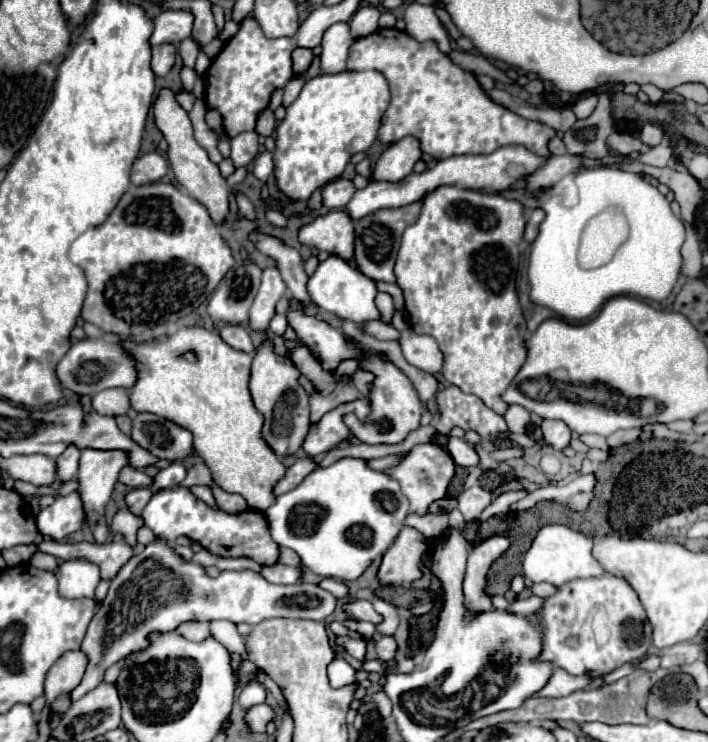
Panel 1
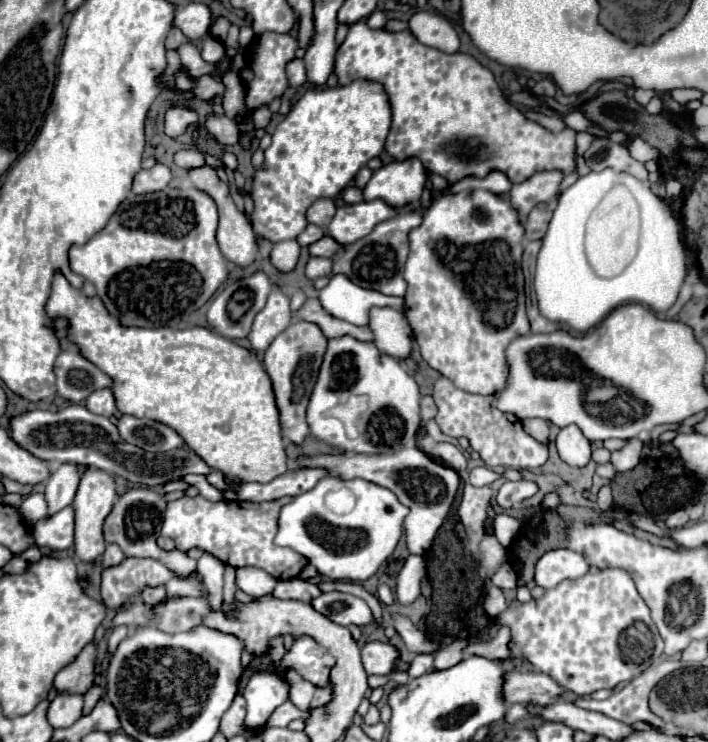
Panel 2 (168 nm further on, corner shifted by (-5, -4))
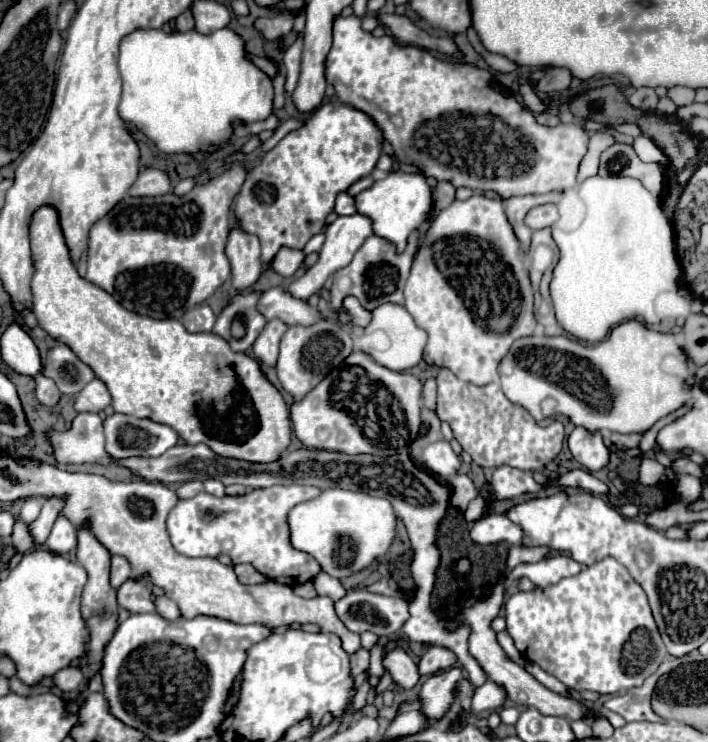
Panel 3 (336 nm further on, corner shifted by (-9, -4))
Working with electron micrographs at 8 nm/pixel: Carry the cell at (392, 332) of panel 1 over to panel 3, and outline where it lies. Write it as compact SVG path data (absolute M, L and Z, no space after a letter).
M272 287L264 291L260 299L260 311L264 311L264 317L270 319L282 319L286 325L314 325L322 319L320 311L308 301L292 297L284 287Z

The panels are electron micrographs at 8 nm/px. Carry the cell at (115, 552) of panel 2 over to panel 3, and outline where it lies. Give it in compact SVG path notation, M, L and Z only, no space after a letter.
M114 555L114 557L112 557L112 571L110 571L110 585L112 585L114 589L118 589L130 575L132 575L130 563L128 563L124 557Z

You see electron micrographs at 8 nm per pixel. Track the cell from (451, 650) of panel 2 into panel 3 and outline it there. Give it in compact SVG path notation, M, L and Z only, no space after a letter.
M450 667L446 671L434 673L424 685L418 699L424 703L424 713L432 719L442 719L448 715L454 703L454 687L462 677L460 667Z

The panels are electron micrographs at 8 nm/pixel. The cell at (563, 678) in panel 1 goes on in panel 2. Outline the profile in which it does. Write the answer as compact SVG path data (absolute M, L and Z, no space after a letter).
M506 669L502 681L502 699L506 703L538 703L548 705L564 693L552 677L532 669Z

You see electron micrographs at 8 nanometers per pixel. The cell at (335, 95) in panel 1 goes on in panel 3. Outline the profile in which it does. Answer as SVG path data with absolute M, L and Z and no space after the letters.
M322 103L300 129L290 131L274 149L264 153L260 165L252 169L236 197L236 219L242 223L244 231L260 237L262 261L270 263L282 245L302 249L312 235L320 233L326 215L334 209L336 195L346 191L354 181L372 173L382 155L382 145L384 137L380 127L364 111L346 103Z

